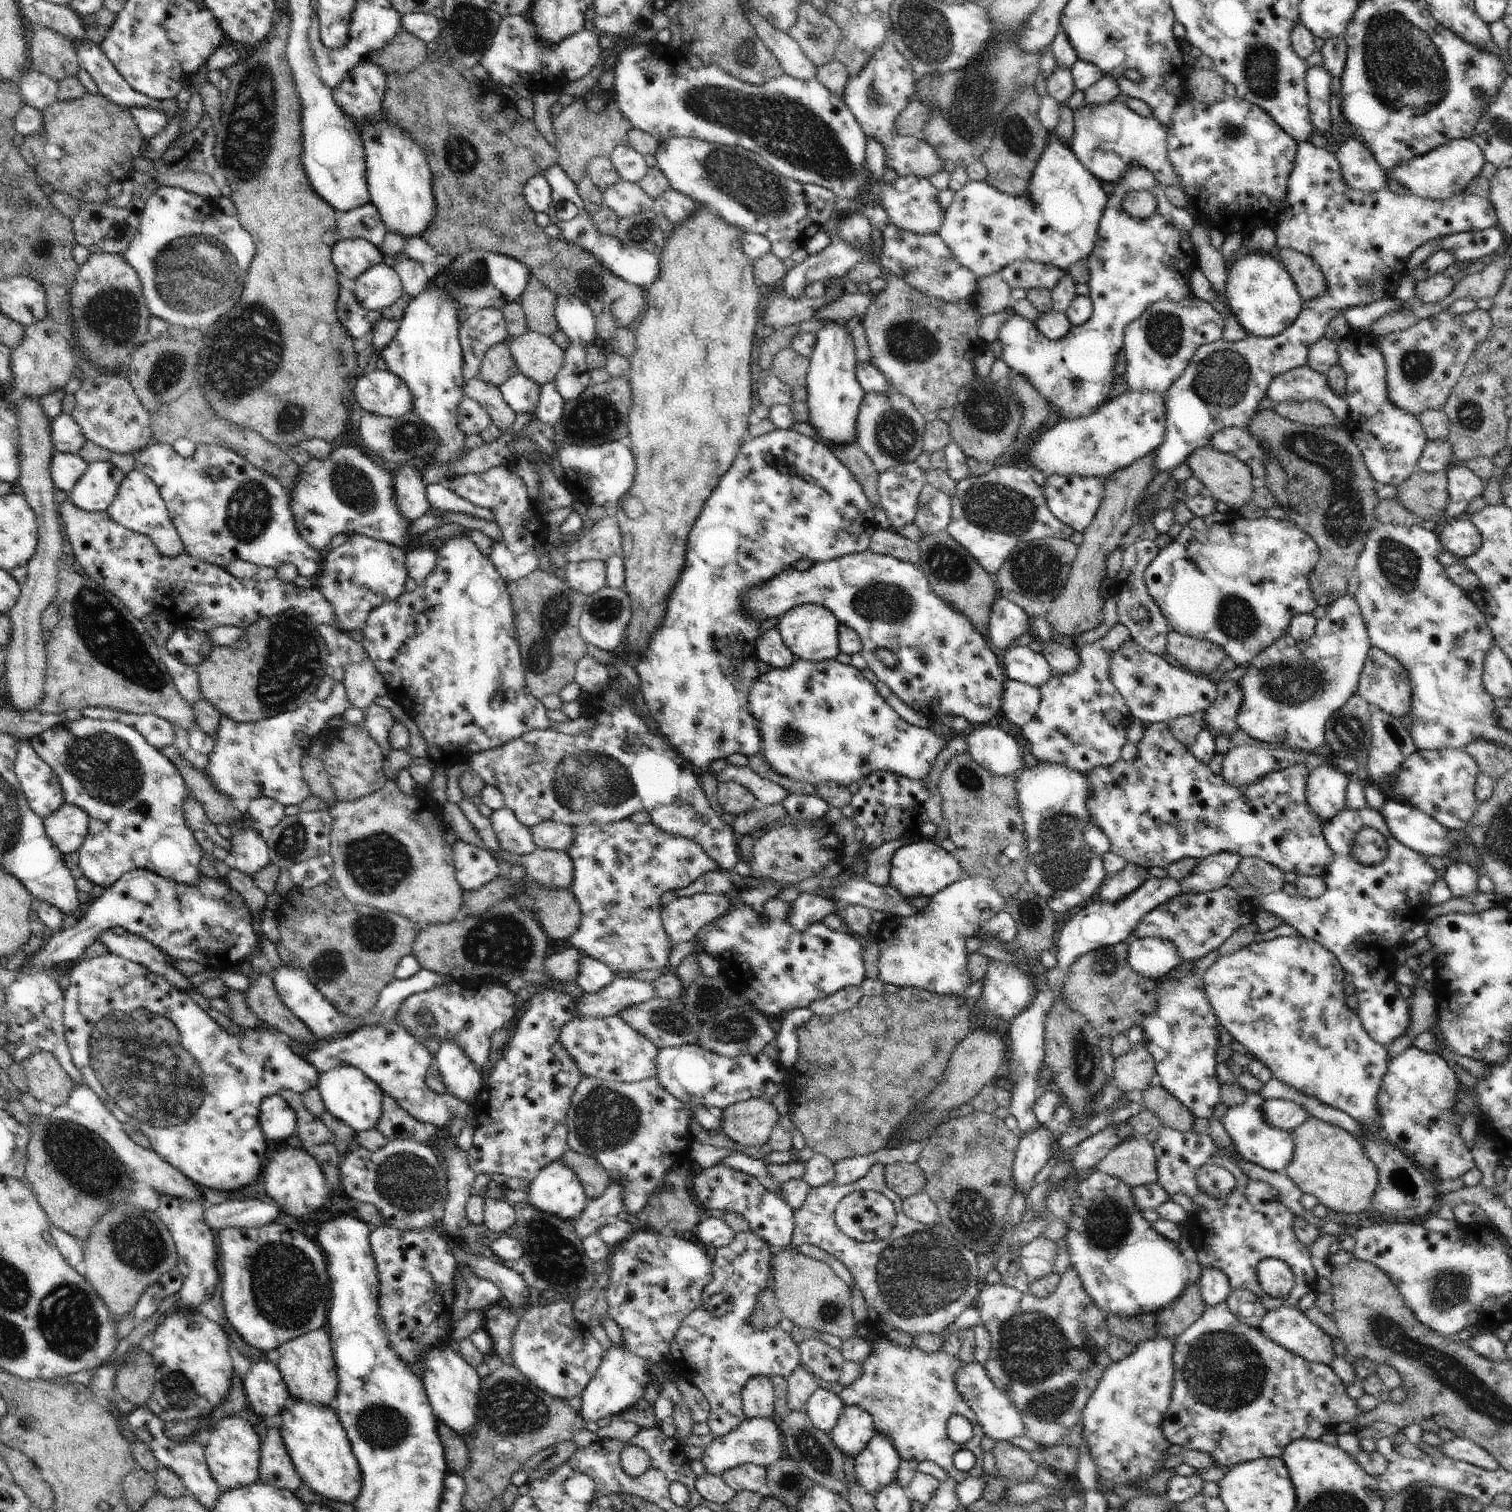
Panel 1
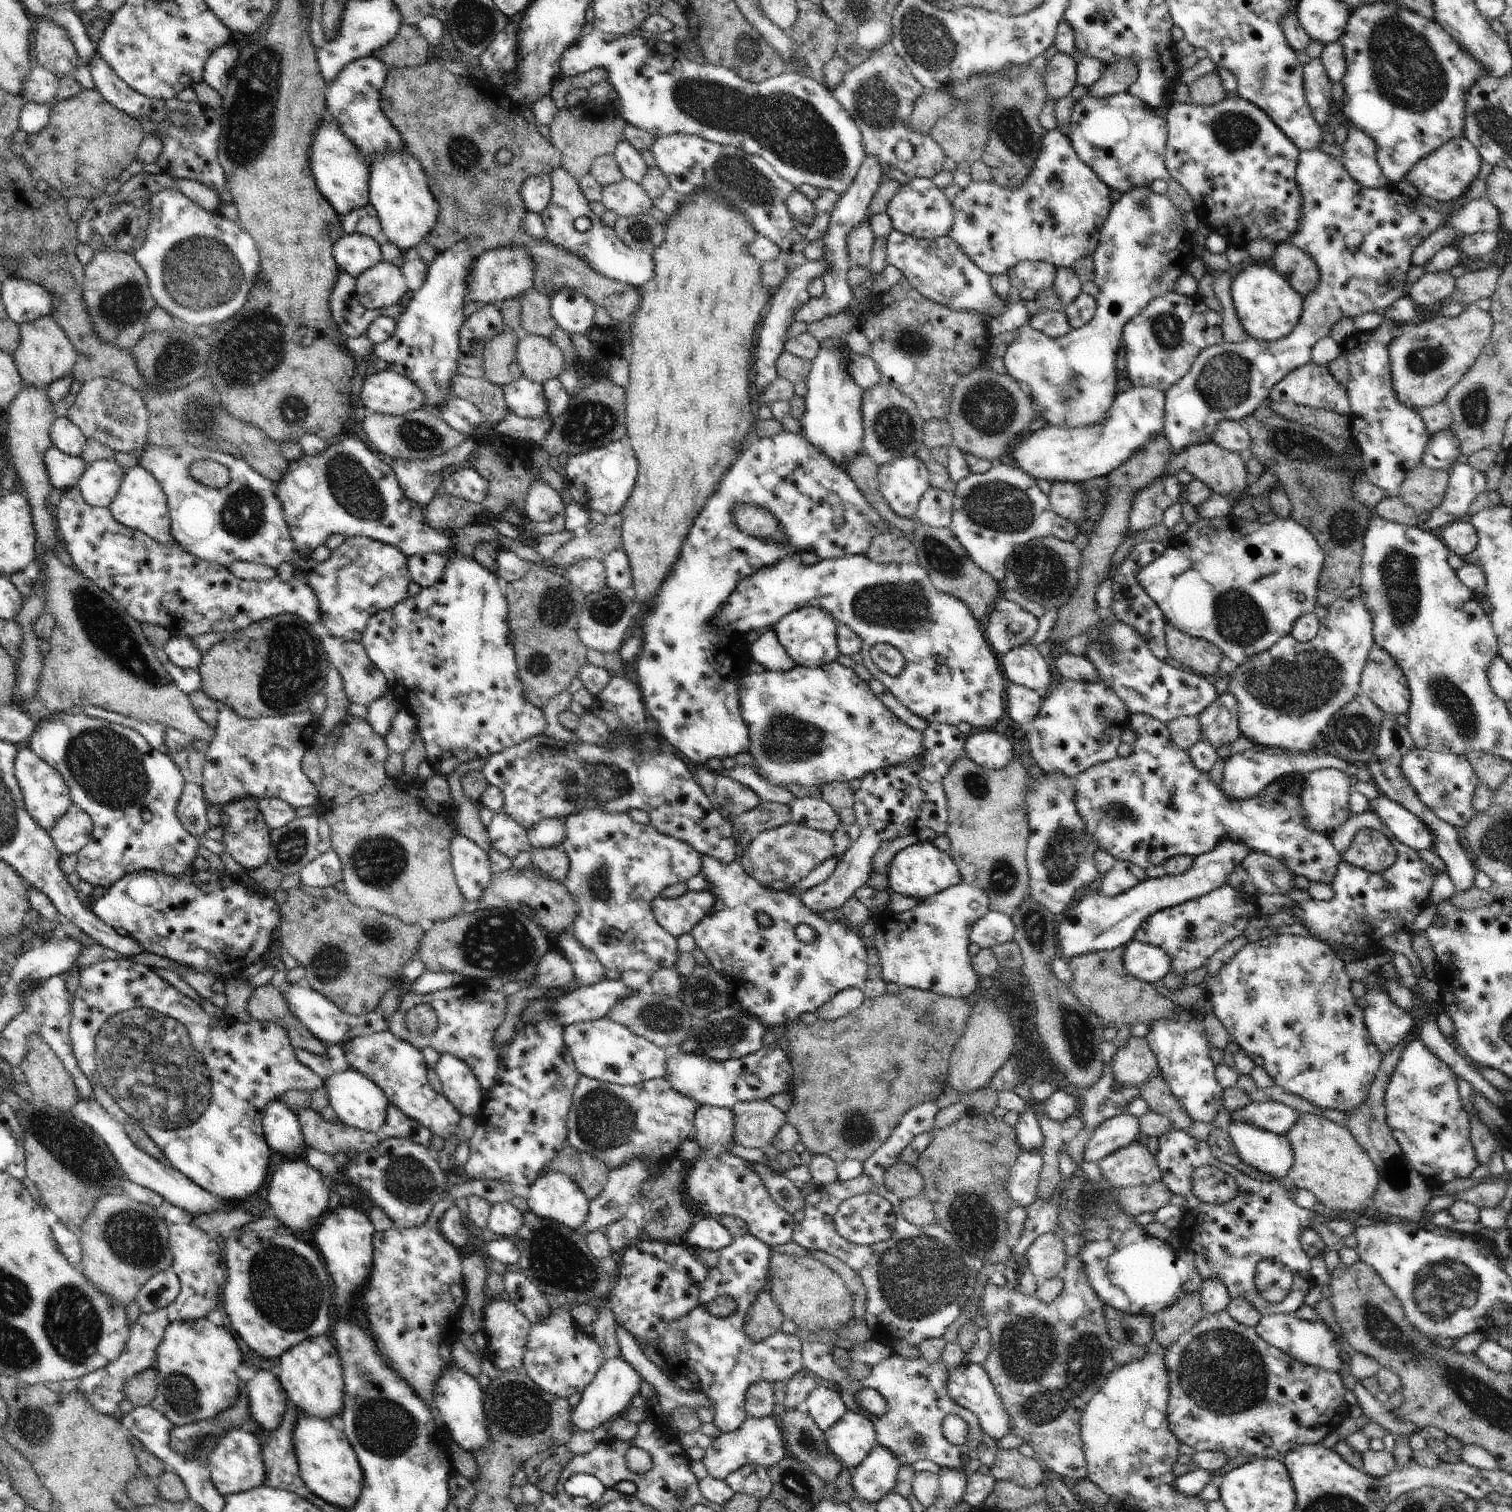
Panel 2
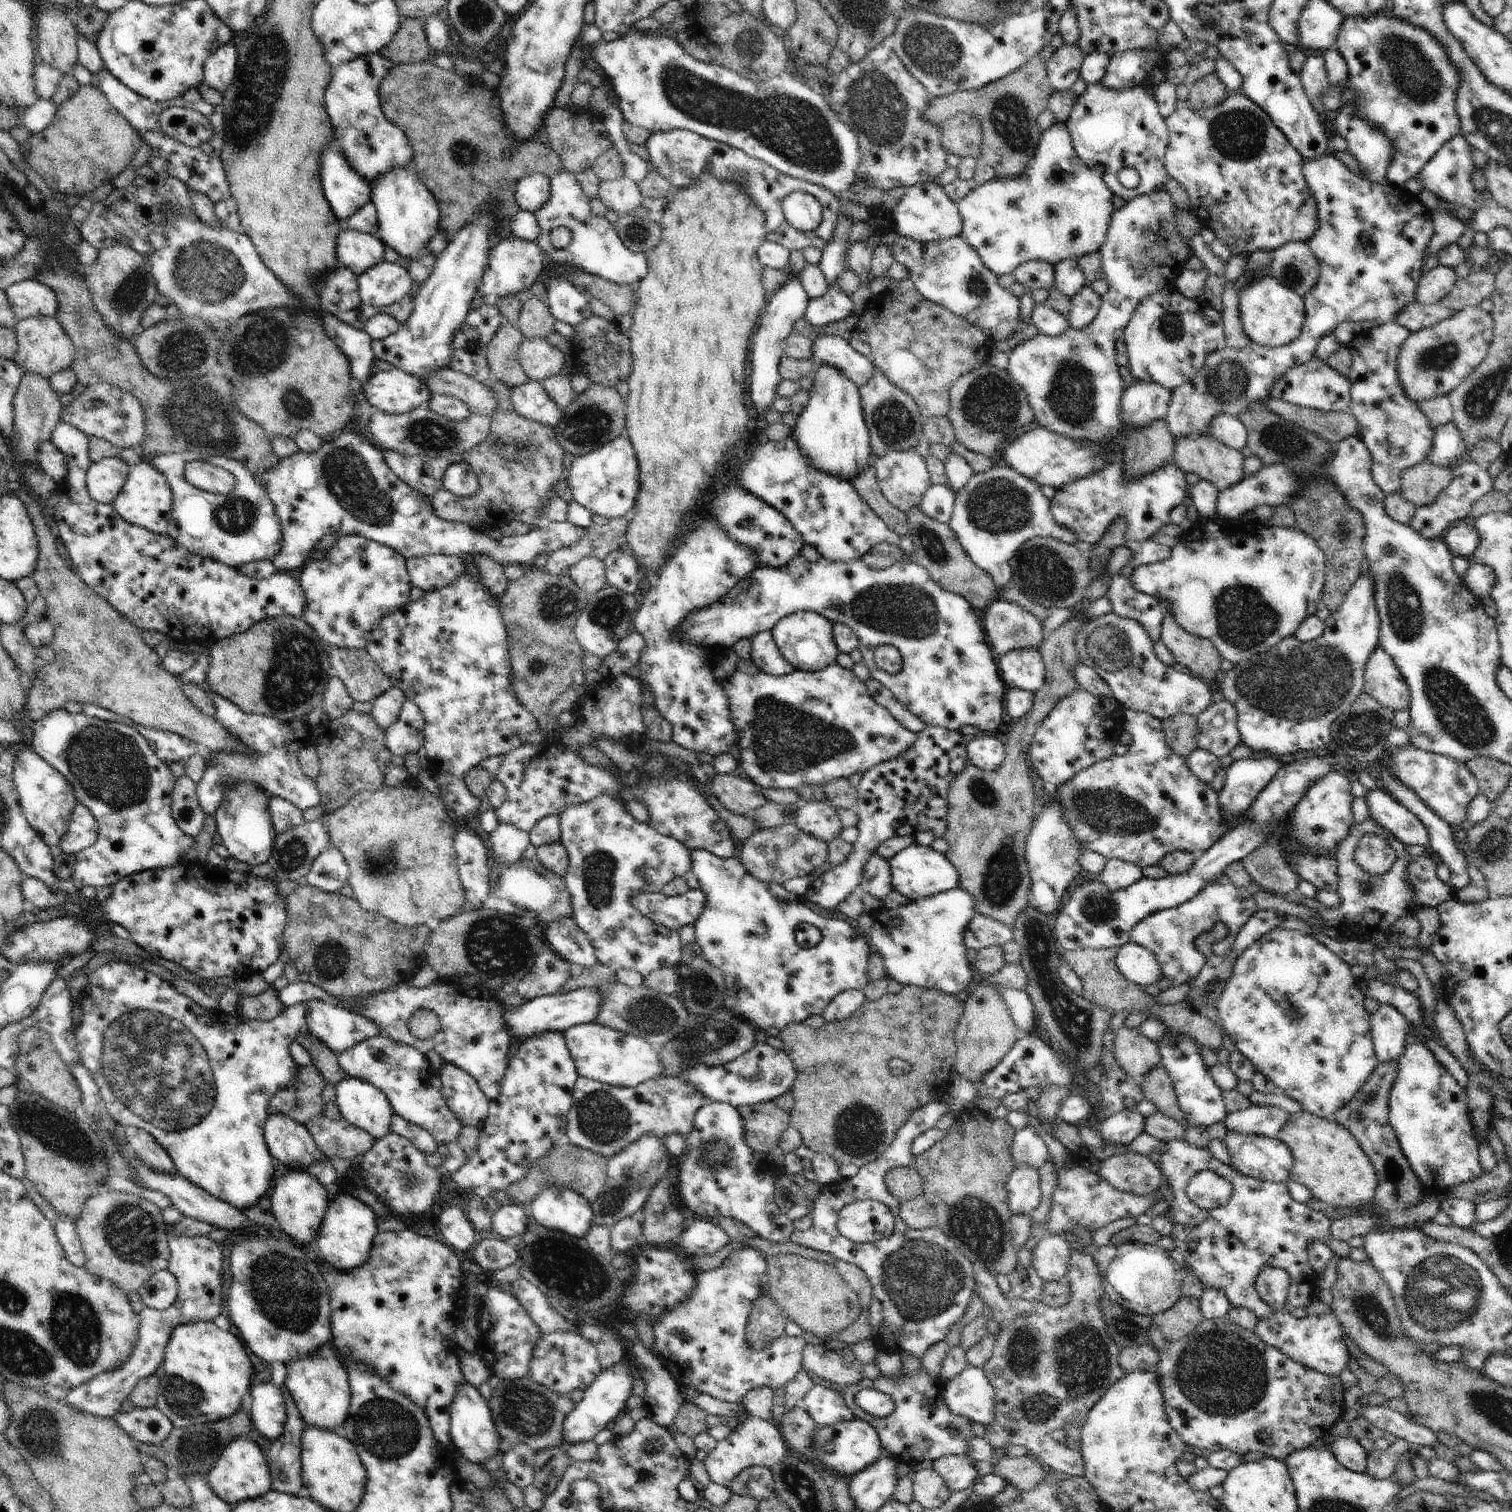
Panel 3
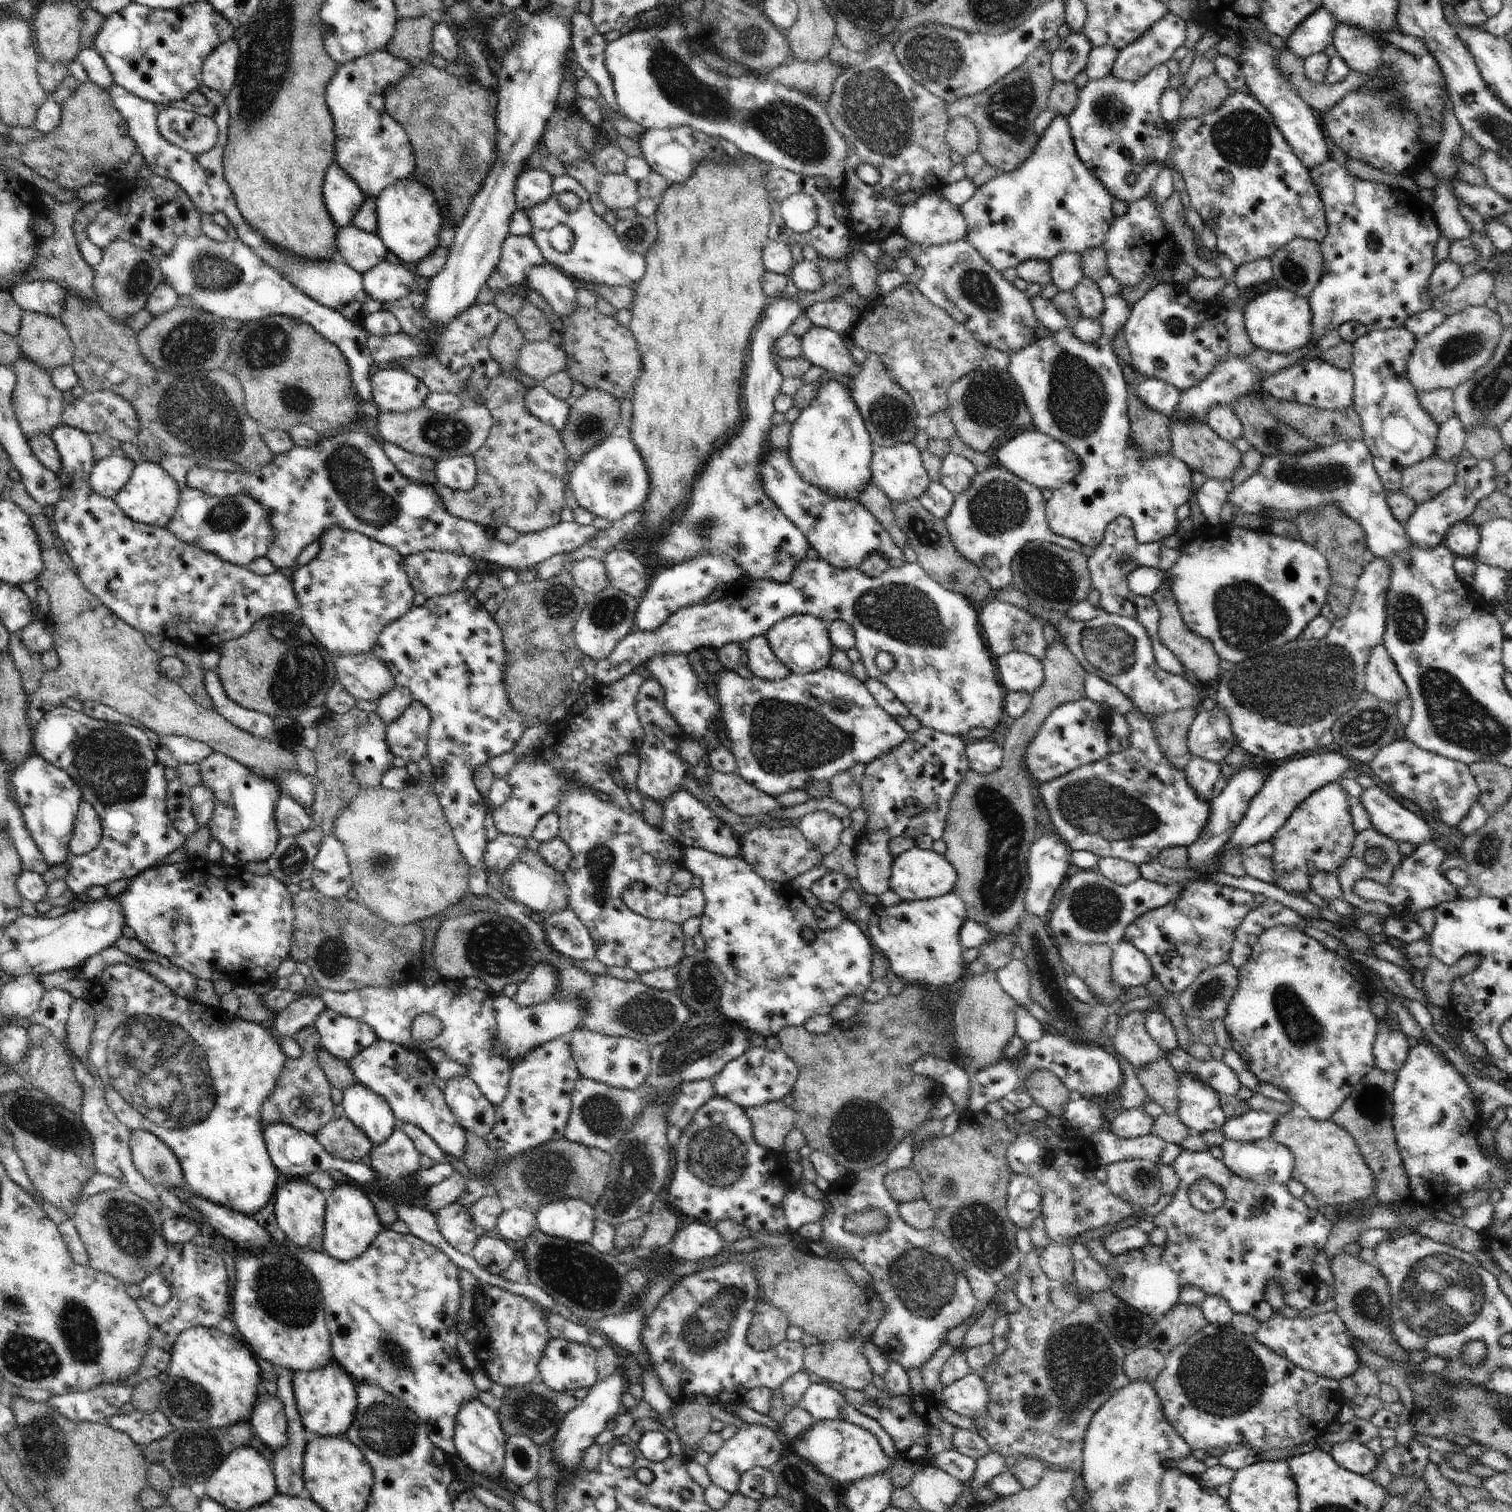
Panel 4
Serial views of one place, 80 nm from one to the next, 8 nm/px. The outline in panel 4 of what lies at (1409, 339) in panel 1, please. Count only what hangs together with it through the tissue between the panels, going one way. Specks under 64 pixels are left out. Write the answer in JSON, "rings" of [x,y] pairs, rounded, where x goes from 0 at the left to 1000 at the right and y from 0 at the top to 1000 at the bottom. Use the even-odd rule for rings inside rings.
{"rings":[[[982,201],[970,203],[956,210],[946,221],[937,224],[931,241],[931,251],[937,257],[938,261],[948,257],[964,257],[987,237],[993,219],[993,209]]]}

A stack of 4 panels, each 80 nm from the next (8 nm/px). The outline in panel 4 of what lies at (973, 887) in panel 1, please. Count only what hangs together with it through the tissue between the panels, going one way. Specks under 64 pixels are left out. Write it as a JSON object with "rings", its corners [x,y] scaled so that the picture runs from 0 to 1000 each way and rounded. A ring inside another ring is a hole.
{"rings":[[[631,590],[617,595],[606,595],[595,596],[593,599],[585,600],[579,598],[577,600],[577,604],[574,610],[576,622],[578,627],[583,629],[589,636],[590,646],[597,648],[599,651],[607,651],[609,653],[614,651],[630,652],[634,647],[638,647],[642,643],[642,640],[636,636],[635,626],[636,611],[639,608],[639,599]]]}

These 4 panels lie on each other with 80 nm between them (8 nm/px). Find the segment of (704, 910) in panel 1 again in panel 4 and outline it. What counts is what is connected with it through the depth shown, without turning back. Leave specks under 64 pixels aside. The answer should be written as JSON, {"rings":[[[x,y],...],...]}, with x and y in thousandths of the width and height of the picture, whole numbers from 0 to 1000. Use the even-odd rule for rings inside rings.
{"rings":[[[423,583],[416,585],[411,589],[411,593],[418,603],[436,610],[449,612],[455,607],[464,606],[468,597],[466,591],[462,587],[456,587],[450,593],[446,593],[438,592]]]}

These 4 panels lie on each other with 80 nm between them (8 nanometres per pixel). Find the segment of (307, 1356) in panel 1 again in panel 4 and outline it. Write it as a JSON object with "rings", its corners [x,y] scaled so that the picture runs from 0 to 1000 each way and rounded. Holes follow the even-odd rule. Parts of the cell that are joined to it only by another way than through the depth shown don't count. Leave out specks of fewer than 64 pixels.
{"rings":[[[221,899],[210,907],[197,907],[194,911],[194,919],[202,946],[210,950],[228,951],[231,944],[236,931],[235,915]]]}

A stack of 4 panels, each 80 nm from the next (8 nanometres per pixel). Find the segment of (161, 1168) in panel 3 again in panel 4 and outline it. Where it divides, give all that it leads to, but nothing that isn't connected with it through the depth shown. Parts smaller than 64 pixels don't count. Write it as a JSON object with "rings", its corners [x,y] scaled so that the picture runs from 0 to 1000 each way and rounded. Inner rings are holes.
{"rings":[[[89,747],[85,751],[86,761],[88,768],[91,775],[100,783],[102,784],[105,788],[113,788],[116,790],[117,788],[124,786],[124,782],[115,761],[102,749],[97,747]]]}

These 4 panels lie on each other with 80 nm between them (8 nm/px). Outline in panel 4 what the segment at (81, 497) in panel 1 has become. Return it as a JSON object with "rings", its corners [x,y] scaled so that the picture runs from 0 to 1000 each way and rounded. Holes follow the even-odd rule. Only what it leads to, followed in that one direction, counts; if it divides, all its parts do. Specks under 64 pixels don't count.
{"rings":[[[81,300],[73,301],[62,308],[59,316],[60,323],[69,329],[75,330],[86,317],[91,308],[90,306]]]}

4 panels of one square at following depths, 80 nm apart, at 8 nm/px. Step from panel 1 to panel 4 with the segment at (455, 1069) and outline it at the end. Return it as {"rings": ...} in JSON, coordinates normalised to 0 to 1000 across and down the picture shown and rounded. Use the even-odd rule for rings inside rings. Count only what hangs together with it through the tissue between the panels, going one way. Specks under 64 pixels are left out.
{"rings":[[[302,712],[296,715],[294,725],[303,743],[321,754],[327,743],[327,731],[316,718],[311,712]]]}

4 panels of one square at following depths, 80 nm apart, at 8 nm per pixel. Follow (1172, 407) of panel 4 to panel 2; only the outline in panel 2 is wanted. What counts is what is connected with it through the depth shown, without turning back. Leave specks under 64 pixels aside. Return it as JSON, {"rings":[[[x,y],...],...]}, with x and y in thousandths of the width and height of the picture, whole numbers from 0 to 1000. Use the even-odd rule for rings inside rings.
{"rings":[[[749,255],[744,259],[739,261],[733,274],[732,277],[726,281],[708,284],[693,280],[691,282],[686,282],[684,286],[677,289],[669,297],[671,308],[685,317],[689,316],[689,317],[693,317],[695,319],[717,319],[721,317],[731,315],[737,310],[744,306],[744,304],[746,304],[750,298],[754,296],[757,296],[761,290],[768,287],[771,274],[771,259],[765,256]]]}

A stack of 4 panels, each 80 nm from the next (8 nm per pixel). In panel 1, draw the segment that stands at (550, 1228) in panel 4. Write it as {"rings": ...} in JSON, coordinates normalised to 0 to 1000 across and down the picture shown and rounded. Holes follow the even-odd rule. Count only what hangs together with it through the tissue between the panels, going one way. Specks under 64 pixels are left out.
{"rings":[[[370,767],[359,772],[350,783],[350,794],[354,800],[367,803],[372,807],[381,808],[390,795],[382,776]]]}

